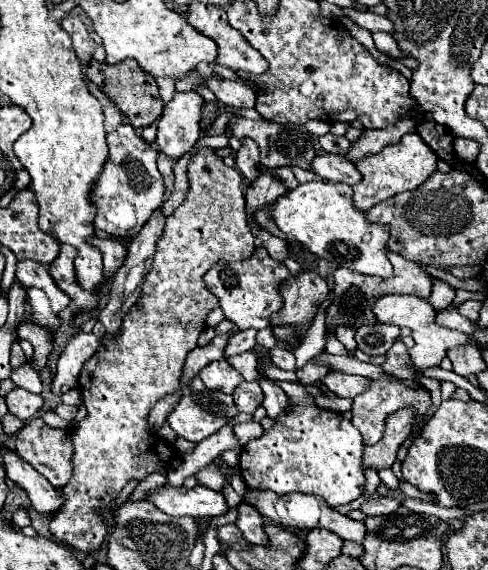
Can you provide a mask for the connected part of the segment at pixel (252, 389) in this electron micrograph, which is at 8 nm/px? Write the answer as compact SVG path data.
M241 382L235 388L233 398L241 412L253 414L259 406L263 406L263 390L259 388L259 382Z

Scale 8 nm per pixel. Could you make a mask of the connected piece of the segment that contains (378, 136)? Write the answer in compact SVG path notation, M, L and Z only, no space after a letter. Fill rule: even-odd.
M403 116L403 120L399 120L395 126L387 126L383 130L363 130L359 140L351 142L351 148L345 154L345 158L349 162L355 162L363 156L379 152L381 148L385 148L389 144L397 144L401 140L401 136L407 132L413 132L415 126L417 126L417 122L413 118Z

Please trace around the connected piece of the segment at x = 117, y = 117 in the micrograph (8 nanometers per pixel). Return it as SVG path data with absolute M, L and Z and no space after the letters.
M105 102L103 112L105 112L105 132L111 134L113 128L119 128L119 124L123 122L123 114L119 112L119 108L113 102Z

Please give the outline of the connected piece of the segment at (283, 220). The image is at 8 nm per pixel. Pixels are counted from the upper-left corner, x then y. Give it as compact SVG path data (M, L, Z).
M307 182L289 190L285 196L271 204L275 224L287 234L287 238L297 240L301 246L325 258L337 266L351 268L359 274L371 274L381 278L391 278L393 268L387 260L387 224L371 224L363 210L353 206L353 188L335 182Z

